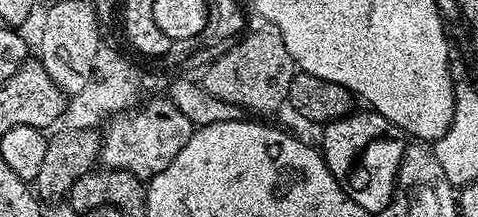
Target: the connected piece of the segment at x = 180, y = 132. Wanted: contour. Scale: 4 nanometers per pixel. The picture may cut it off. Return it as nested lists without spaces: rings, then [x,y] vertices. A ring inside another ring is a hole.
[[[168,100],[149,102],[142,110],[118,113],[110,117],[109,127],[103,130],[101,138],[100,165],[110,170],[126,170],[136,178],[148,180],[154,178],[183,148],[187,148],[187,140],[191,140],[194,124],[175,108],[175,104]]]

